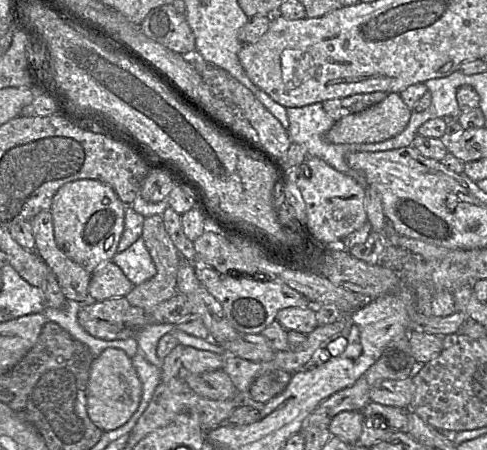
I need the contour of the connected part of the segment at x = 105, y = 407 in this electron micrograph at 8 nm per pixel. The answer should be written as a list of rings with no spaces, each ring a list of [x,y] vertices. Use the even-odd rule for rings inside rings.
[[[107,348],[92,360],[86,396],[89,419],[103,432],[124,425],[136,411],[142,395],[142,385],[131,358],[118,348]]]

